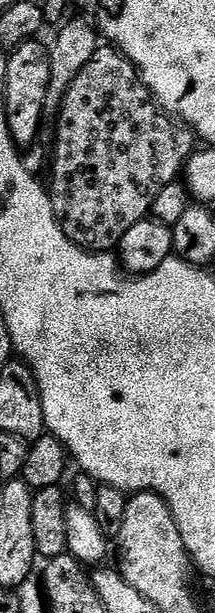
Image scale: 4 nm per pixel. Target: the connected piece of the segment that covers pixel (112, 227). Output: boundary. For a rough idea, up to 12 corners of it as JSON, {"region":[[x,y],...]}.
{"region":[[97,48],[55,121],[64,234],[107,253],[196,134]]}

